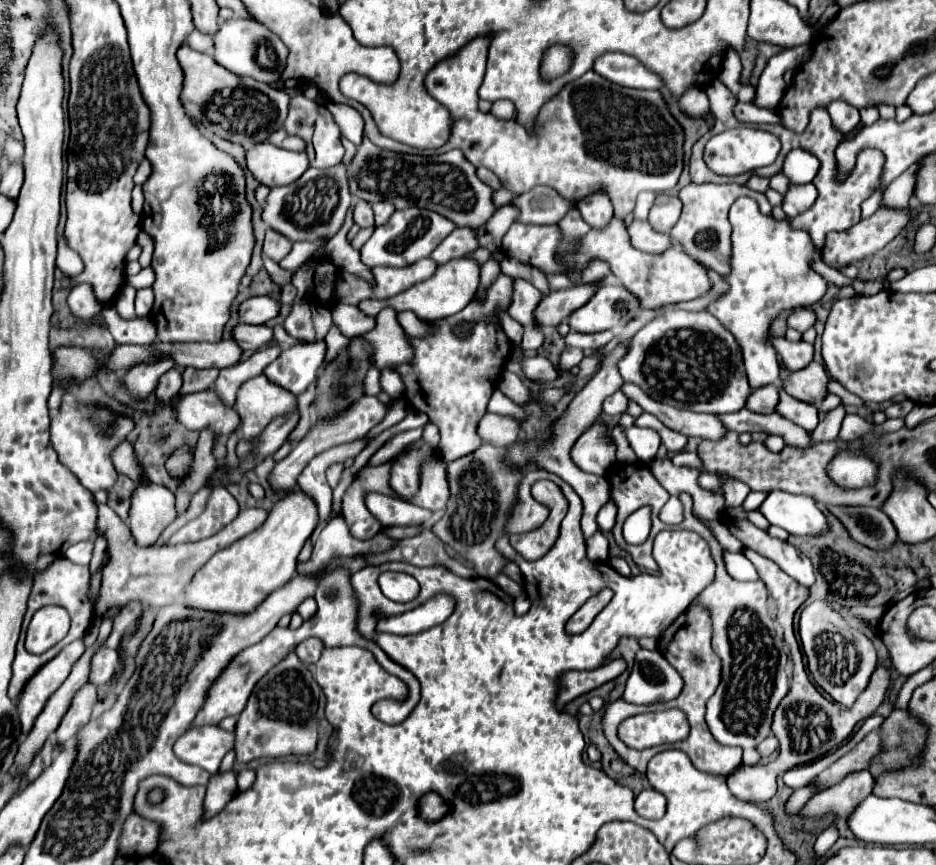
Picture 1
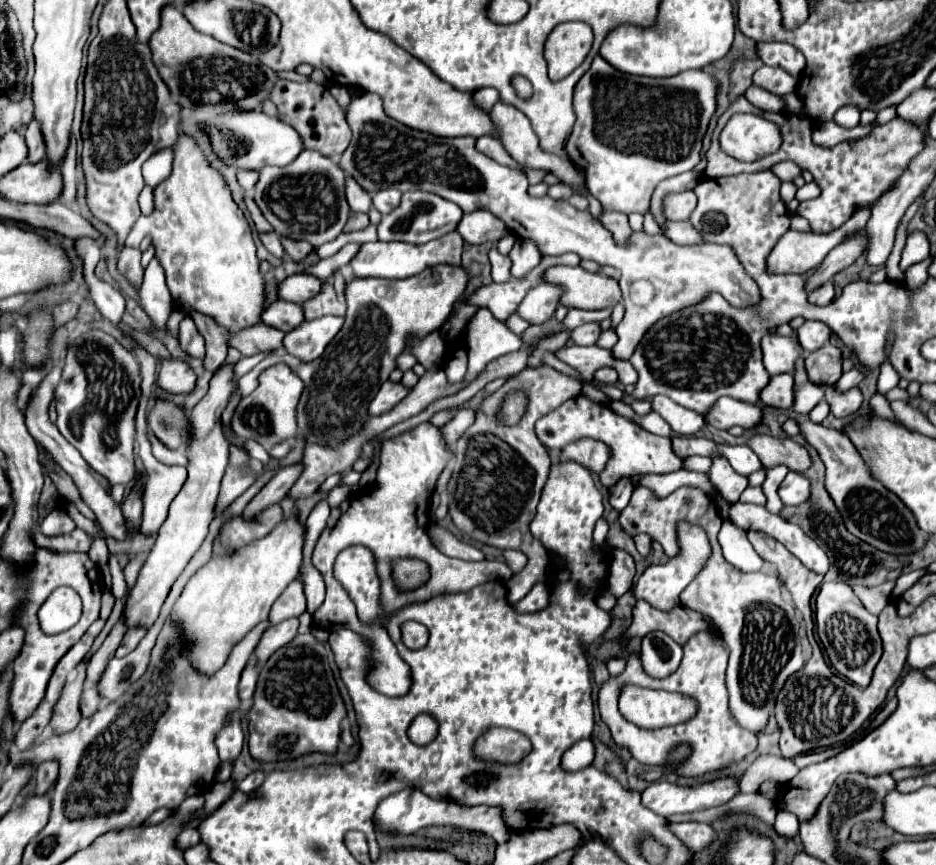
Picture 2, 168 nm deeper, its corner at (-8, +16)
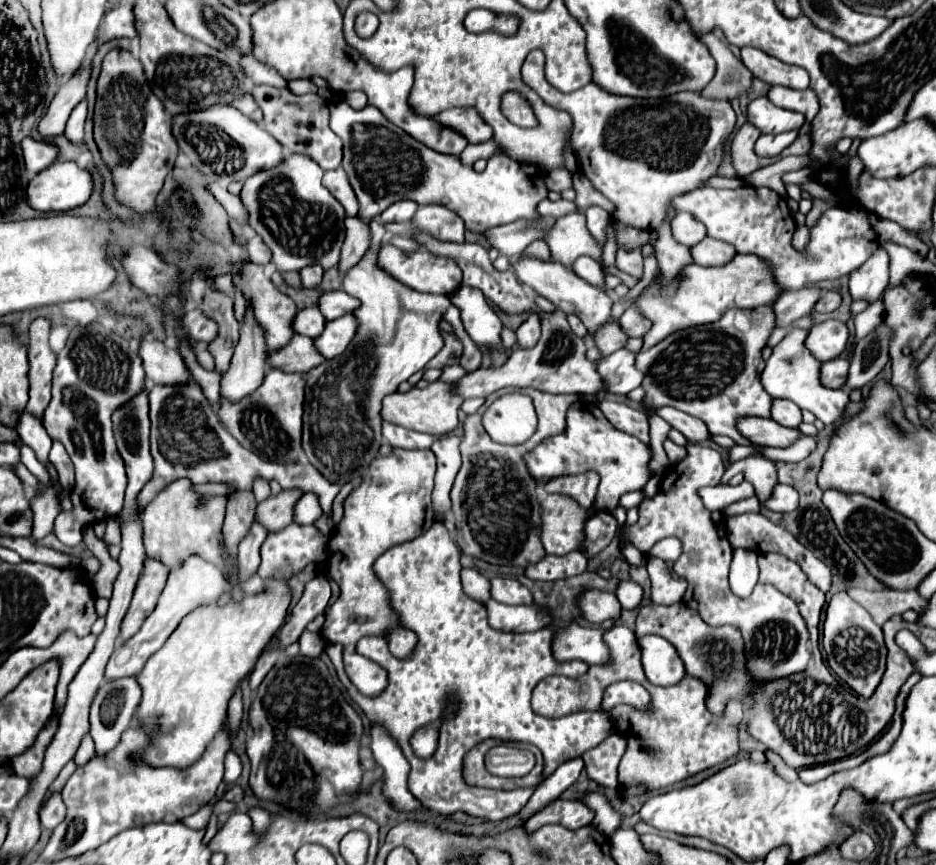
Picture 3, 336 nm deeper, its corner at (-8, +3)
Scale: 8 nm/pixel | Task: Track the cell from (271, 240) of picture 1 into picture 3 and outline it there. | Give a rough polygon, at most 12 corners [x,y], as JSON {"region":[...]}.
{"region":[[320,265],[300,271],[302,285],[314,289],[322,283]]}

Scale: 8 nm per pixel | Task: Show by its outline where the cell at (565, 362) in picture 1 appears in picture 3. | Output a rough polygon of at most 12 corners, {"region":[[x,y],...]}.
{"region":[[620,321],[606,323],[596,333],[602,355],[622,349],[628,341]]}

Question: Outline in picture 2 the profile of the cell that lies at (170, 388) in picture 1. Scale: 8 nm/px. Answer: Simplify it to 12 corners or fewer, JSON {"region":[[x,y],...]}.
{"region":[[192,318],[180,322],[180,348],[192,358],[204,356],[204,338]]}

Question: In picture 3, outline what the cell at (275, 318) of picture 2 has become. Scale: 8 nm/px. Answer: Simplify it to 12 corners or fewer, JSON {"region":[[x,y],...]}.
{"region":[[318,307],[298,311],[294,331],[320,337],[326,327]]}

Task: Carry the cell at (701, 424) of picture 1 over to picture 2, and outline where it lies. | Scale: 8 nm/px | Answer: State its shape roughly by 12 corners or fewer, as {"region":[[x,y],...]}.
{"region":[[720,398],[704,420],[708,426],[754,428],[756,404]]}

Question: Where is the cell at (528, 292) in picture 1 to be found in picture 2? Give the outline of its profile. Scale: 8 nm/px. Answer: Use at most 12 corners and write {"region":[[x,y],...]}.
{"region":[[516,240],[510,260],[512,276],[524,278],[540,264],[532,240]]}

